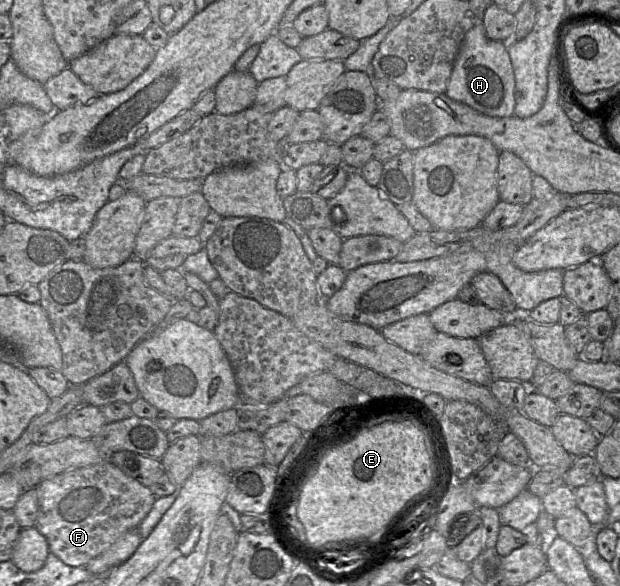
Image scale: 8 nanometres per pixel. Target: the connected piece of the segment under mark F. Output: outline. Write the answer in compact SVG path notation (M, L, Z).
M109 460L52 476L35 488L39 502L35 528L46 537L50 552L72 567L86 566L126 532L138 528L157 498L149 487L125 474Z

